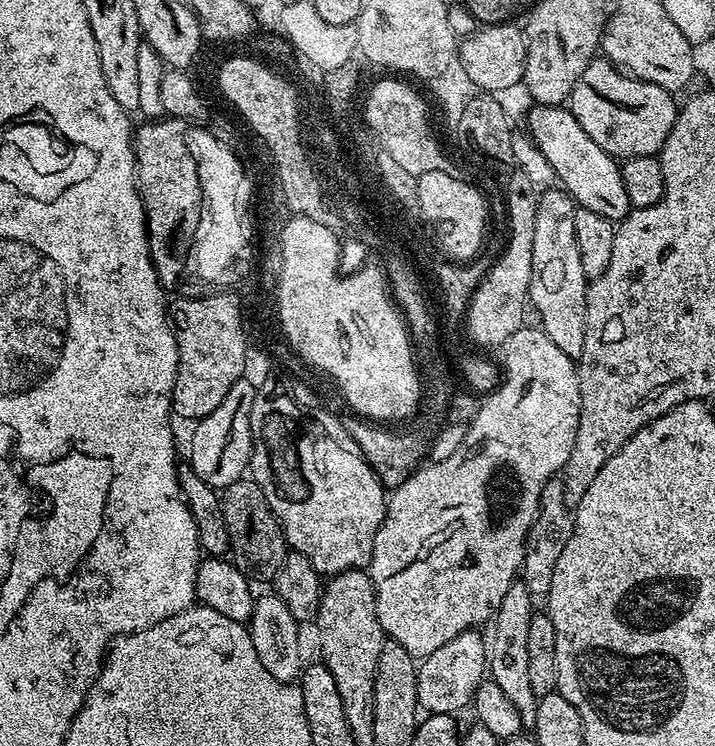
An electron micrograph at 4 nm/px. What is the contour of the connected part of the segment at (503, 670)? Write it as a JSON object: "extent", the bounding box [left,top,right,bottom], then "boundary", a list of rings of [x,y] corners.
{"extent":[488,580,539,730],"boundary":[[[517,580],[506,590],[506,595],[499,604],[492,619],[494,633],[488,638],[488,672],[495,684],[501,687],[506,698],[513,703],[522,718],[524,728],[530,730],[534,724],[537,713],[539,697],[534,694],[534,688],[530,683],[529,654],[527,653],[527,635],[530,634],[530,622],[534,615],[532,609],[534,597],[521,580]]]}

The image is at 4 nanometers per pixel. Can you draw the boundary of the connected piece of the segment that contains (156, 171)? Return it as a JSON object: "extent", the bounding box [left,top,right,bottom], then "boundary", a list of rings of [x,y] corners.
{"extent":[134,118,205,290],"boundary":[[[161,118],[144,122],[134,132],[134,151],[136,154],[136,185],[140,188],[140,197],[144,203],[144,217],[148,223],[148,249],[152,255],[152,264],[156,267],[156,276],[165,289],[171,290],[184,272],[184,255],[189,255],[194,237],[201,228],[202,209],[205,207],[203,190],[200,188],[195,160],[187,148],[186,133],[190,128],[187,120]]]}

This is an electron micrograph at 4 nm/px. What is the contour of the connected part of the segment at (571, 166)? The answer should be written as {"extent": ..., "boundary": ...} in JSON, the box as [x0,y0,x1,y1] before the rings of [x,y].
{"extent":[526,106,630,222],"boundary":[[[536,106],[533,107],[533,109],[533,112],[530,113],[528,116],[528,127],[526,127],[526,132],[528,136],[531,137],[531,140],[538,148],[538,150],[540,150],[542,154],[546,156],[546,160],[550,164],[550,166],[552,166],[554,171],[556,171],[556,179],[562,185],[563,191],[567,192],[568,195],[576,201],[579,207],[585,208],[586,210],[594,210],[594,214],[602,214],[602,218],[606,218],[607,220],[613,222],[619,222],[627,218],[630,211],[630,205],[628,199],[626,198],[626,186],[622,186],[622,174],[620,173],[620,164],[617,163],[617,161],[613,159],[613,157],[608,156],[606,154],[606,150],[602,150],[602,146],[598,146],[598,142],[594,142],[594,138],[590,138],[590,134],[586,134],[586,130],[582,130],[582,126],[578,126],[578,122],[574,118],[574,114],[567,107]]]}

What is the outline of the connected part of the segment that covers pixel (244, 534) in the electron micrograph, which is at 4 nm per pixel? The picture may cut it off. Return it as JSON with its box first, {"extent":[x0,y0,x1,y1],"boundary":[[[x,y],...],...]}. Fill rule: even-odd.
{"extent":[220,478,290,581],"boundary":[[[241,478],[223,489],[220,505],[226,518],[230,559],[236,565],[236,569],[248,577],[249,581],[272,581],[278,574],[278,566],[282,566],[290,549],[288,540],[280,529],[278,518],[272,513],[270,502],[266,502],[266,494],[262,494],[255,480]]]}

